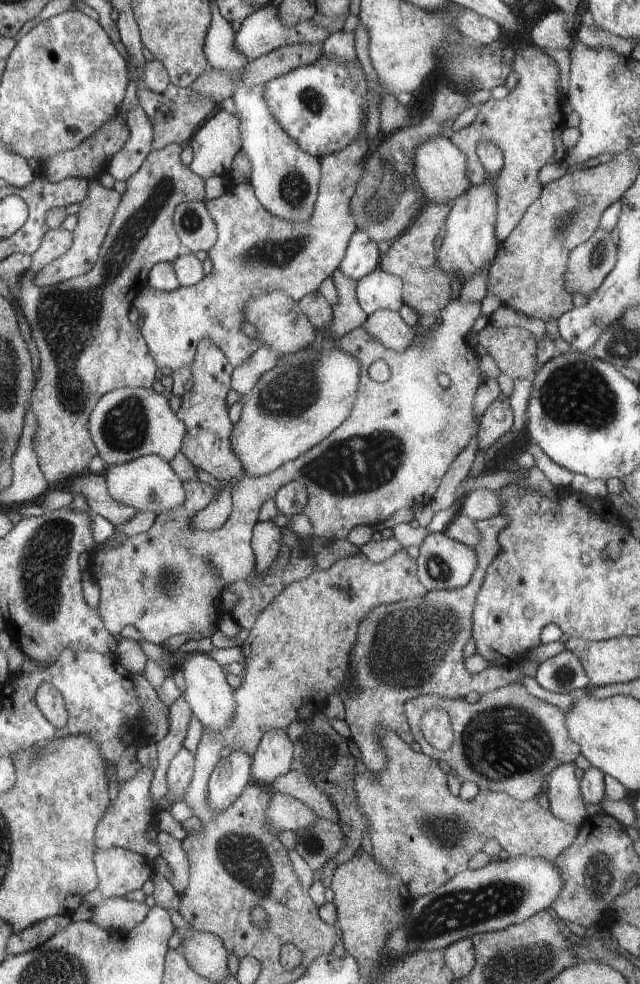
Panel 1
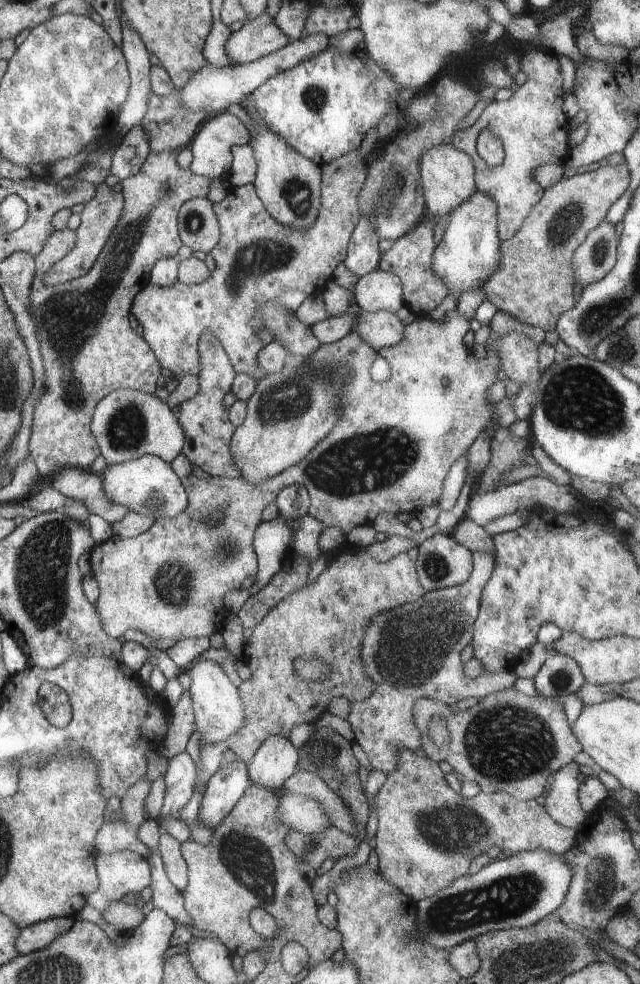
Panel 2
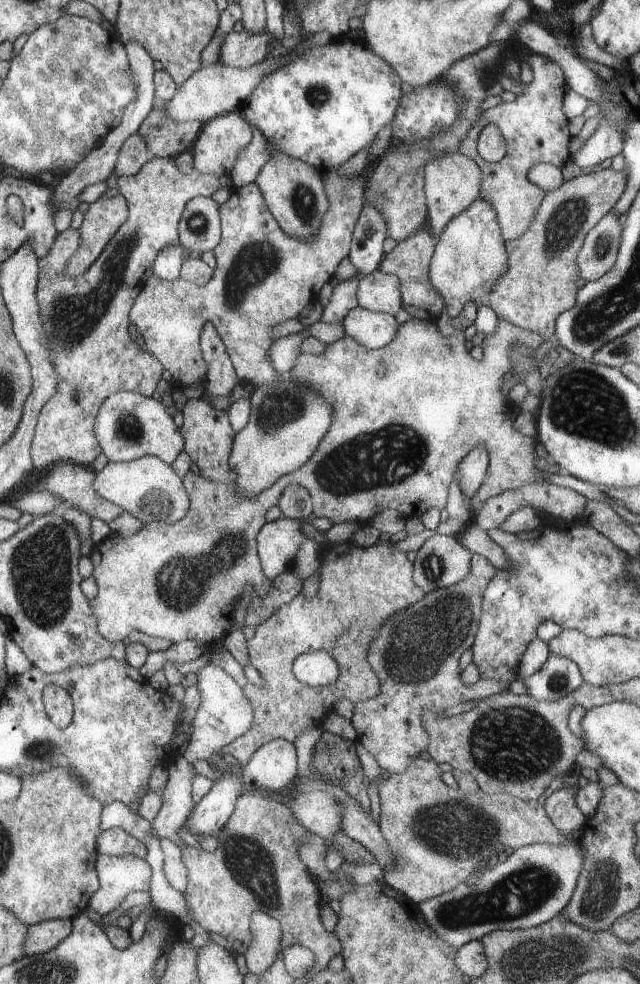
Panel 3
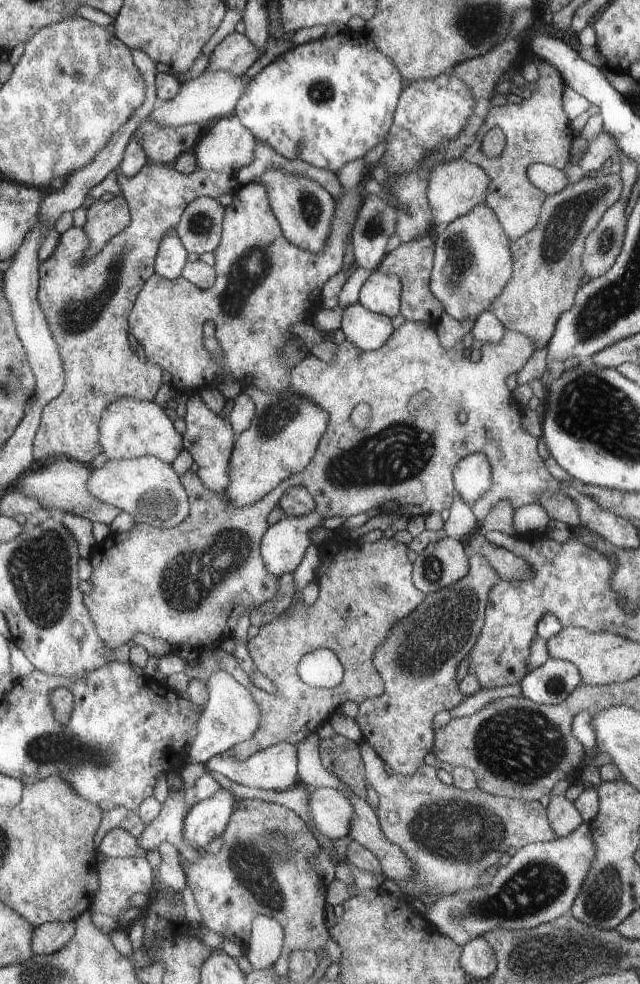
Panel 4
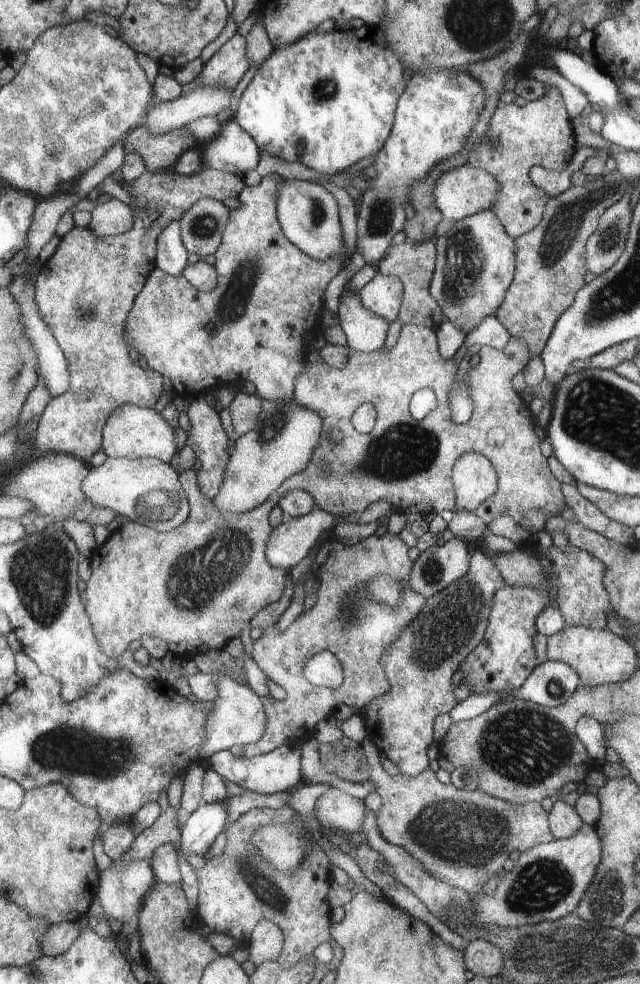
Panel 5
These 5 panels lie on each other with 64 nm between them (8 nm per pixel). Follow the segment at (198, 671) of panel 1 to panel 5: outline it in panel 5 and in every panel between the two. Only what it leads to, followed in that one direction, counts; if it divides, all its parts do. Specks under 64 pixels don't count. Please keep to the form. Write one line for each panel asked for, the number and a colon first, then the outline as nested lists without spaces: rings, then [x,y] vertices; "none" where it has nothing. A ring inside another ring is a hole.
2: [[[193,658],[193,664],[183,672],[191,680],[189,694],[191,694],[191,706],[195,712],[195,726],[201,736],[199,746],[211,746],[211,744],[225,742],[245,724],[245,710],[243,710],[239,690],[237,690],[239,686],[231,682],[231,678],[227,676],[229,672],[227,668],[221,668],[217,662],[211,662],[211,660]]]
3: [[[207,662],[203,668],[199,668],[195,672],[195,676],[197,676],[195,686],[201,694],[201,702],[199,702],[199,708],[193,718],[193,734],[189,738],[187,750],[183,752],[183,756],[189,762],[193,762],[197,758],[207,760],[211,754],[215,754],[223,746],[229,746],[233,740],[241,738],[253,726],[251,704],[249,704],[243,688],[225,670]]]
4: [[[211,672],[209,676],[203,676],[203,682],[207,686],[207,704],[203,706],[203,712],[197,720],[197,736],[187,748],[185,764],[205,764],[217,754],[223,754],[225,750],[237,746],[239,742],[247,742],[253,738],[255,730],[259,728],[261,714],[259,706],[251,696],[251,690],[247,690],[243,684],[239,684],[231,674],[227,672]]]
5: [[[219,674],[217,698],[211,702],[211,712],[203,724],[205,736],[197,750],[199,762],[205,762],[209,756],[217,752],[229,750],[231,746],[249,746],[259,742],[259,738],[263,738],[263,732],[265,732],[265,722],[267,722],[267,716],[265,716],[261,698],[247,684],[241,684],[235,678],[229,678],[225,674]]]

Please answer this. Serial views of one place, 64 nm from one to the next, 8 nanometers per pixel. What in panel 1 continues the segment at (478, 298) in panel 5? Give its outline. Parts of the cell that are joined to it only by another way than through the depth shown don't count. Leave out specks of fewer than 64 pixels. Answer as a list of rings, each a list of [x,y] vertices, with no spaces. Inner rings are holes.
[[[483,142],[475,150],[475,158],[479,166],[487,172],[487,180],[479,186],[469,186],[463,196],[451,202],[451,212],[445,220],[445,236],[439,246],[439,268],[443,272],[461,272],[465,278],[471,278],[479,268],[491,264],[497,256],[499,240],[495,236],[495,222],[497,222],[497,194],[495,194],[495,180],[503,170],[503,152],[493,142]]]

